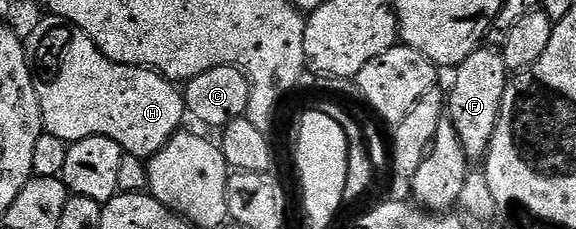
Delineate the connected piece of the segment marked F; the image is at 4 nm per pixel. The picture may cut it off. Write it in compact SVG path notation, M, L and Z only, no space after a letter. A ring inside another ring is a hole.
M479 48L459 64L453 71L454 83L448 89L448 120L460 136L467 159L485 159L496 124L500 120L500 104L504 104L504 92L508 71L501 49Z

